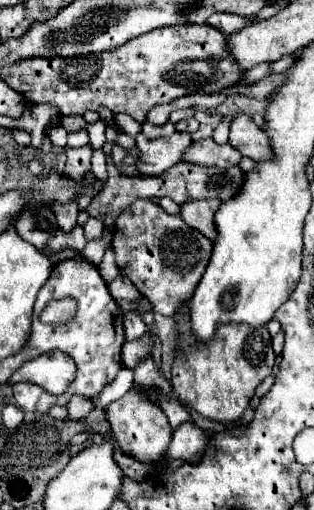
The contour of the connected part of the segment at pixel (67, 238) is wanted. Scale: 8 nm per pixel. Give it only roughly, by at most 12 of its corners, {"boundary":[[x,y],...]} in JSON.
{"boundary":[[82,227],[72,233],[56,231],[48,247],[48,255],[64,247],[82,251],[88,239]]}

